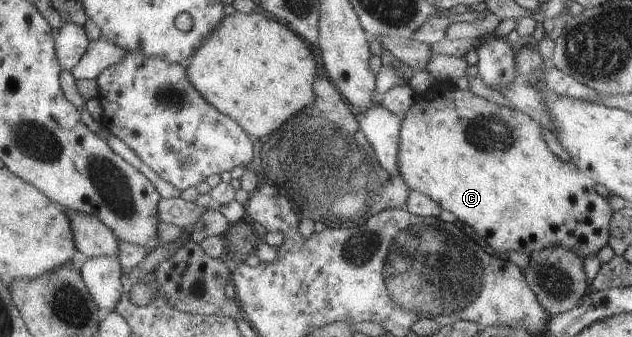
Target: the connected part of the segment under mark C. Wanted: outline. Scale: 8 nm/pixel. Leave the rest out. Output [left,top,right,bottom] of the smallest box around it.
[397,80,613,259]

